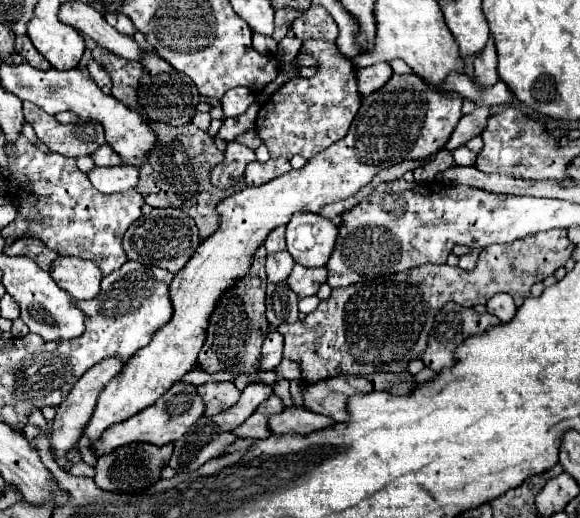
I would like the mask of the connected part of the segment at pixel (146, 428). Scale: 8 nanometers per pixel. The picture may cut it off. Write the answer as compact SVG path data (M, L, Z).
M179 380L153 406L137 412L135 416L131 416L125 422L119 422L119 424L107 428L107 432L103 434L103 440L99 440L99 448L93 448L93 452L97 456L101 456L101 452L111 452L111 448L119 448L129 442L149 442L155 446L175 442L203 416L203 412L205 412L205 402L199 396L195 384Z

